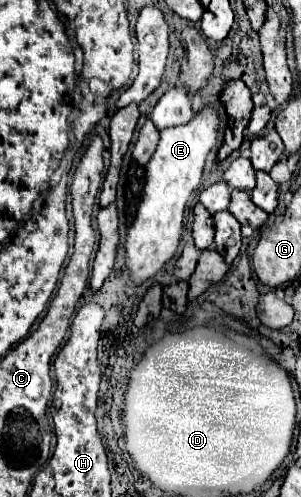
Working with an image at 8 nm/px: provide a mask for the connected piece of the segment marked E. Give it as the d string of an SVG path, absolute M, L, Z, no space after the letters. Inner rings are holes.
M212 107L202 109L180 127L168 127L160 131L158 147L152 159L146 165L146 181L142 201L136 211L136 219L128 229L126 235L126 269L130 279L136 285L152 279L166 261L170 261L178 249L180 235L182 235L182 221L184 221L184 207L188 197L196 191L206 155L210 153L212 145L216 143L218 131L218 115Z

